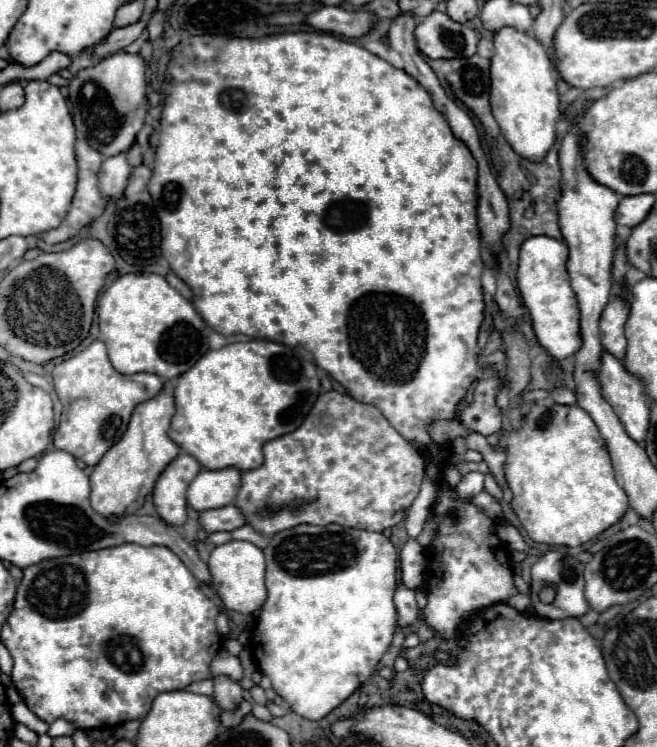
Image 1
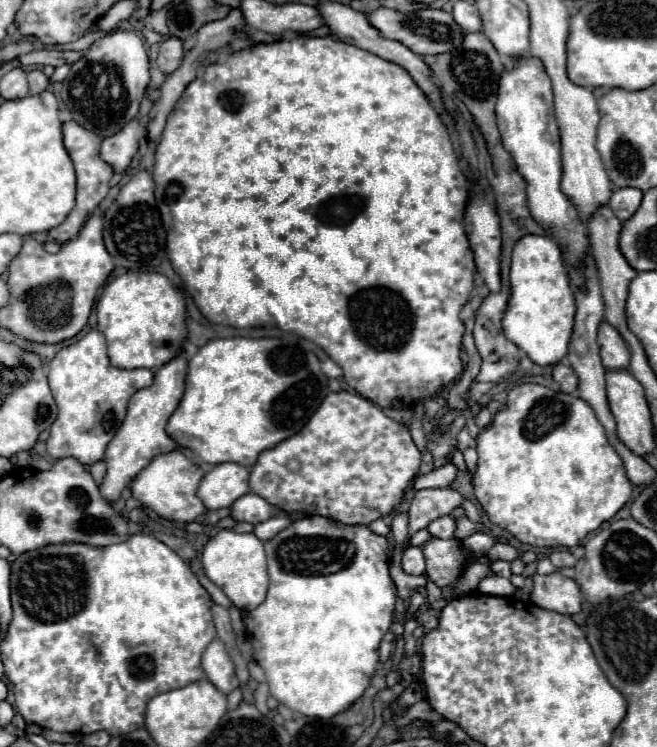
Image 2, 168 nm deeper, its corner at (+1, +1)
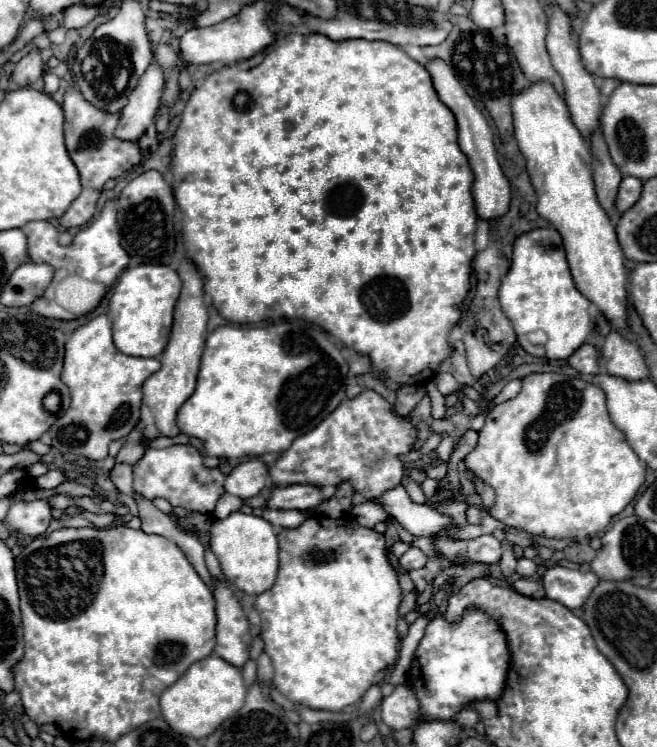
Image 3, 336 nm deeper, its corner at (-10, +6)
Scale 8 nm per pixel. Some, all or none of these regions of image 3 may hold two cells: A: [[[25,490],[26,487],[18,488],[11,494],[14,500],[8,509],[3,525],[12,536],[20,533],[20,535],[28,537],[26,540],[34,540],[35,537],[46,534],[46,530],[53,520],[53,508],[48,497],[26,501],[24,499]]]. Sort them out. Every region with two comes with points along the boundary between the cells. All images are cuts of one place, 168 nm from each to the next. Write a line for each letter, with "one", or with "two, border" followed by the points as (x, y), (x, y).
A: one

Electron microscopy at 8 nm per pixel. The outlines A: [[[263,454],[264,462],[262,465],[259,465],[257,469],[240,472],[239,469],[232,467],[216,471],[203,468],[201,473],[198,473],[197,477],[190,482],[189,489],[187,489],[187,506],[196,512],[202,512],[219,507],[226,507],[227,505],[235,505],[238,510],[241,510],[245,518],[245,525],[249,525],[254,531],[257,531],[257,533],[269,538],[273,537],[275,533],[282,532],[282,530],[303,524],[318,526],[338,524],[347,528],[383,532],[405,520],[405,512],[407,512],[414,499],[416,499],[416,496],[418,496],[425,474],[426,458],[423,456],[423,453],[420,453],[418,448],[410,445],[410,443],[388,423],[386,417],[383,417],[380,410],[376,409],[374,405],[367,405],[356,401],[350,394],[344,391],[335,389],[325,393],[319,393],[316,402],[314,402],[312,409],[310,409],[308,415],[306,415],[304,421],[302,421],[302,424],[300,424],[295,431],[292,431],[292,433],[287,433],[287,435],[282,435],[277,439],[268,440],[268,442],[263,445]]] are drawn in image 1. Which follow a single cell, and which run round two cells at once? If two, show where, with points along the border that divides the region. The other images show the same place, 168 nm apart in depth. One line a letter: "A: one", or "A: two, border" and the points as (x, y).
A: two, border (241, 472), (240, 484), (232, 501), (233, 504)

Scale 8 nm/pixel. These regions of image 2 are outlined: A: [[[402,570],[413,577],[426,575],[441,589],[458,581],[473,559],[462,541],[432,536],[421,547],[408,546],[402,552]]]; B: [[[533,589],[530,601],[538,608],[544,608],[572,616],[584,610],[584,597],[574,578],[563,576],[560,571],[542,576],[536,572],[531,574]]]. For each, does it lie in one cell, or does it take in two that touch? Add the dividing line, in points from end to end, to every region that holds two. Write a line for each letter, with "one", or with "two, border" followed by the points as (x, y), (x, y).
A: two, border (420, 547), (424, 557), (426, 574)
B: one

